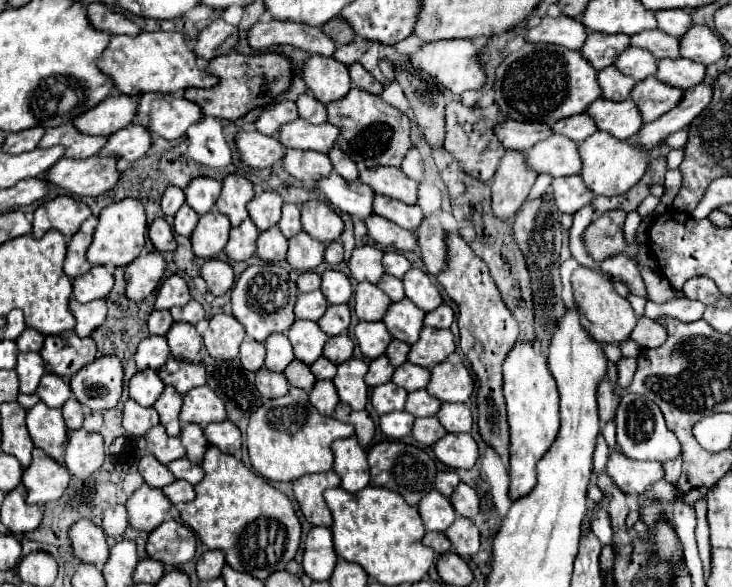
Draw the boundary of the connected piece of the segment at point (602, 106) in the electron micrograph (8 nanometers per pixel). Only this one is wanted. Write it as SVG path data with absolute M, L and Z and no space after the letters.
M601 97L589 105L587 113L593 115L601 131L607 131L619 139L631 139L645 125L641 111L633 103L633 99L625 99L617 103Z

